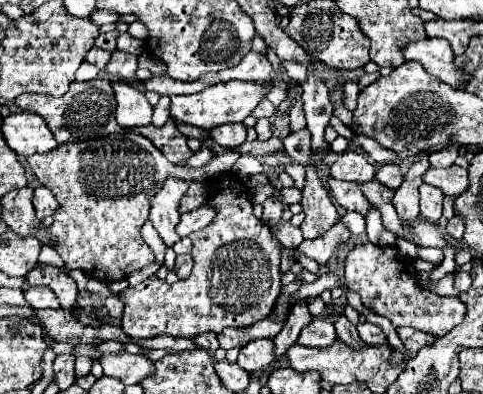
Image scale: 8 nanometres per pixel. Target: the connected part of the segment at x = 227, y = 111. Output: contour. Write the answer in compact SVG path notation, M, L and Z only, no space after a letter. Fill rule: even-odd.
M228 81L228 83L212 85L194 95L172 95L170 117L180 123L194 125L206 131L214 129L216 125L224 125L224 123L240 123L252 113L252 109L260 103L260 99L268 93L268 89L270 89L268 83L260 85L260 83L248 83L248 81Z

